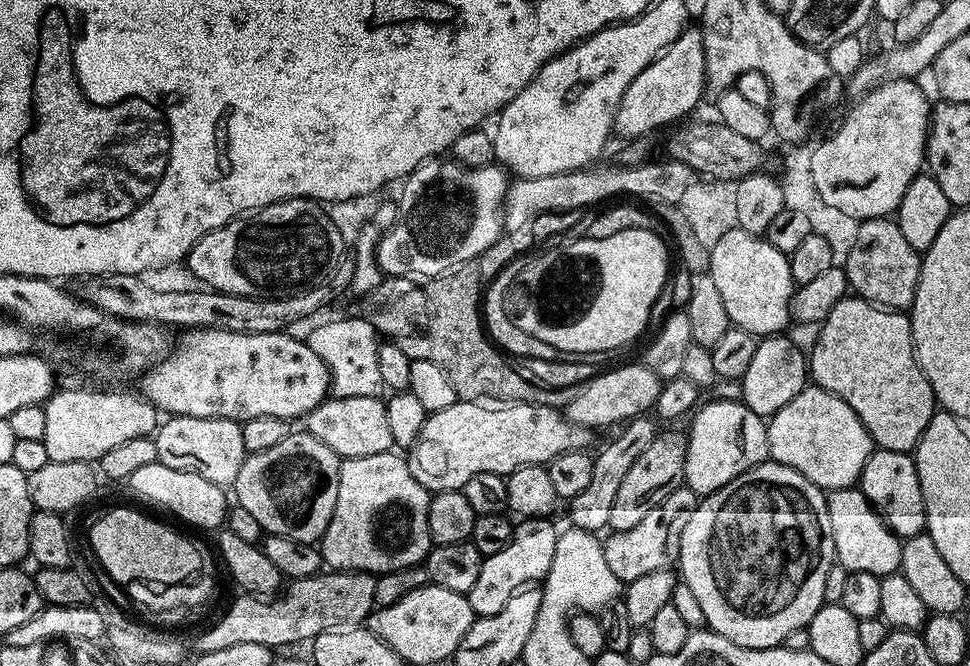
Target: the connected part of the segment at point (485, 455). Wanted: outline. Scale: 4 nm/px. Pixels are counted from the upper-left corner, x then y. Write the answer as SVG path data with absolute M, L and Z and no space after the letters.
M457 399L454 406L446 406L446 410L438 410L426 418L422 426L422 434L407 449L406 459L410 466L410 474L414 474L417 482L430 494L438 492L459 492L474 474L498 474L507 477L509 472L522 466L535 464L547 465L554 458L567 452L579 452L587 449L594 436L593 429L578 426L561 409L542 406L541 404L501 403L489 406L475 400Z

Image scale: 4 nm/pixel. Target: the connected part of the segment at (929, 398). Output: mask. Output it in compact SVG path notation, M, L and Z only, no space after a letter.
M852 294L830 310L817 332L816 345L807 357L811 383L842 398L858 414L876 448L911 453L938 408L916 361L911 319L903 311L882 308Z

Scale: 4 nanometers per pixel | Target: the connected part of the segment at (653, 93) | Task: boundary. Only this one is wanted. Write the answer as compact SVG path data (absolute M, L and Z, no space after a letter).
M689 26L657 60L650 62L650 66L638 74L638 78L634 78L634 82L630 82L630 86L626 86L626 94L622 94L616 111L615 135L625 136L628 142L636 142L644 138L640 136L648 136L659 128L667 129L683 121L692 114L687 112L695 110L700 95L705 95L705 74L704 33L699 27Z

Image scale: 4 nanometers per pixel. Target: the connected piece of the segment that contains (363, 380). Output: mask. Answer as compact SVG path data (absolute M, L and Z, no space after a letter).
M329 318L325 324L309 331L306 343L322 362L326 362L328 373L332 376L330 392L338 398L366 398L380 396L385 391L382 373L378 371L378 350L381 341L370 322L359 318L336 320Z

